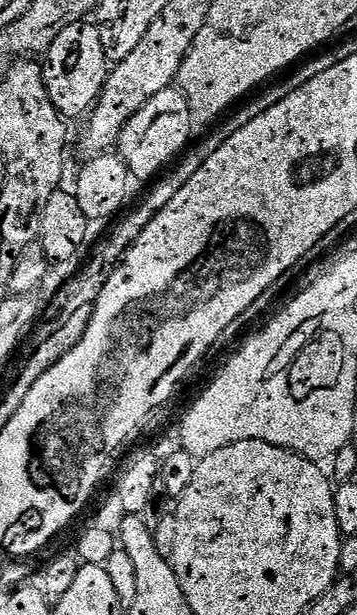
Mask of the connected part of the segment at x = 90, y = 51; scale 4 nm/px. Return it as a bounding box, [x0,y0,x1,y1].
[41,22,108,117]

